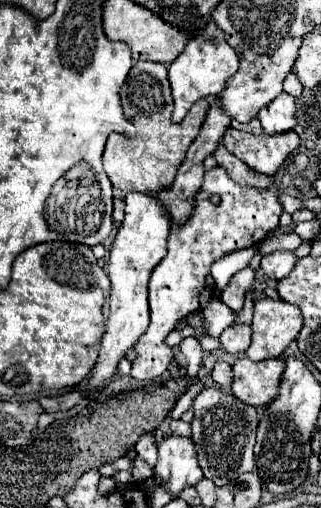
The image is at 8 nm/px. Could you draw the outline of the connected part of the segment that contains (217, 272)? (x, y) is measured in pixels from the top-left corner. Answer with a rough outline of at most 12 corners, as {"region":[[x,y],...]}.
{"region":[[256,245],[223,256],[211,266],[217,288],[249,265]]}

